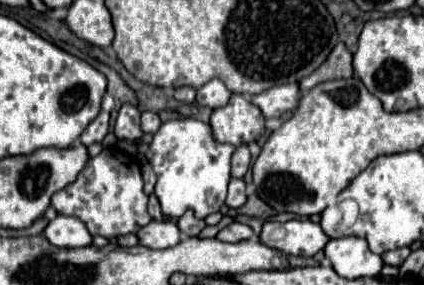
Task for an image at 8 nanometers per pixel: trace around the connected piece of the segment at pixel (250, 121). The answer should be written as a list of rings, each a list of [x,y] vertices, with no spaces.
[[[232,95],[228,105],[214,109],[210,117],[214,139],[234,147],[262,137],[266,131],[264,123],[266,119],[262,111],[258,111],[258,107],[242,95]]]

